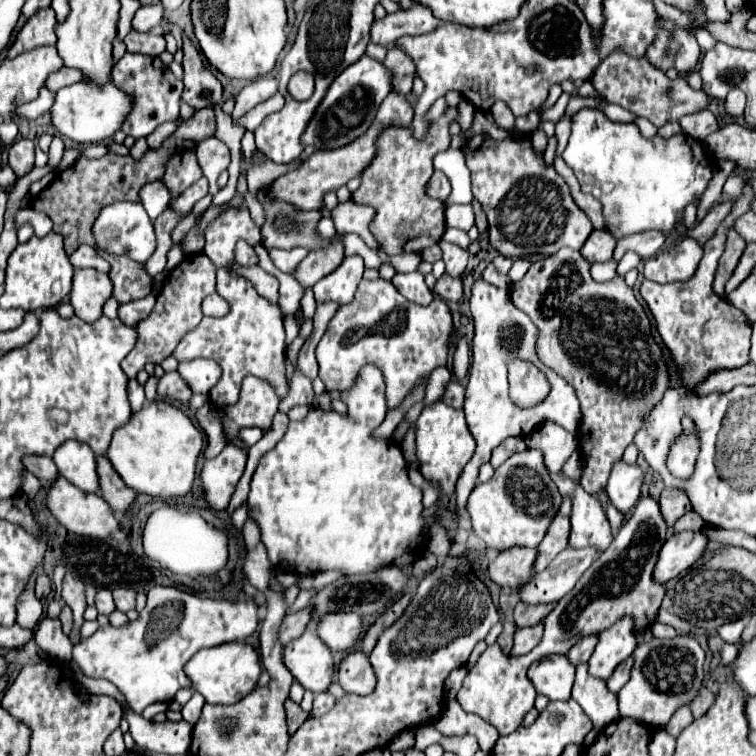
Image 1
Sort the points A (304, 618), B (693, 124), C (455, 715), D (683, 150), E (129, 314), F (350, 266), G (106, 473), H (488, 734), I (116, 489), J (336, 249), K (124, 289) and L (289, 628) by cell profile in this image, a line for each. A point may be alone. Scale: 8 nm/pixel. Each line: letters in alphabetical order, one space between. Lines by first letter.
A L
B
C H
D
E
F
G I
J
K

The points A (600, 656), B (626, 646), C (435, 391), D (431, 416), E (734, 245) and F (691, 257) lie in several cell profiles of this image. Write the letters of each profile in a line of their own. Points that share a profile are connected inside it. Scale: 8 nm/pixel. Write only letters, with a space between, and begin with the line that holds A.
A B
C
D
E
F

